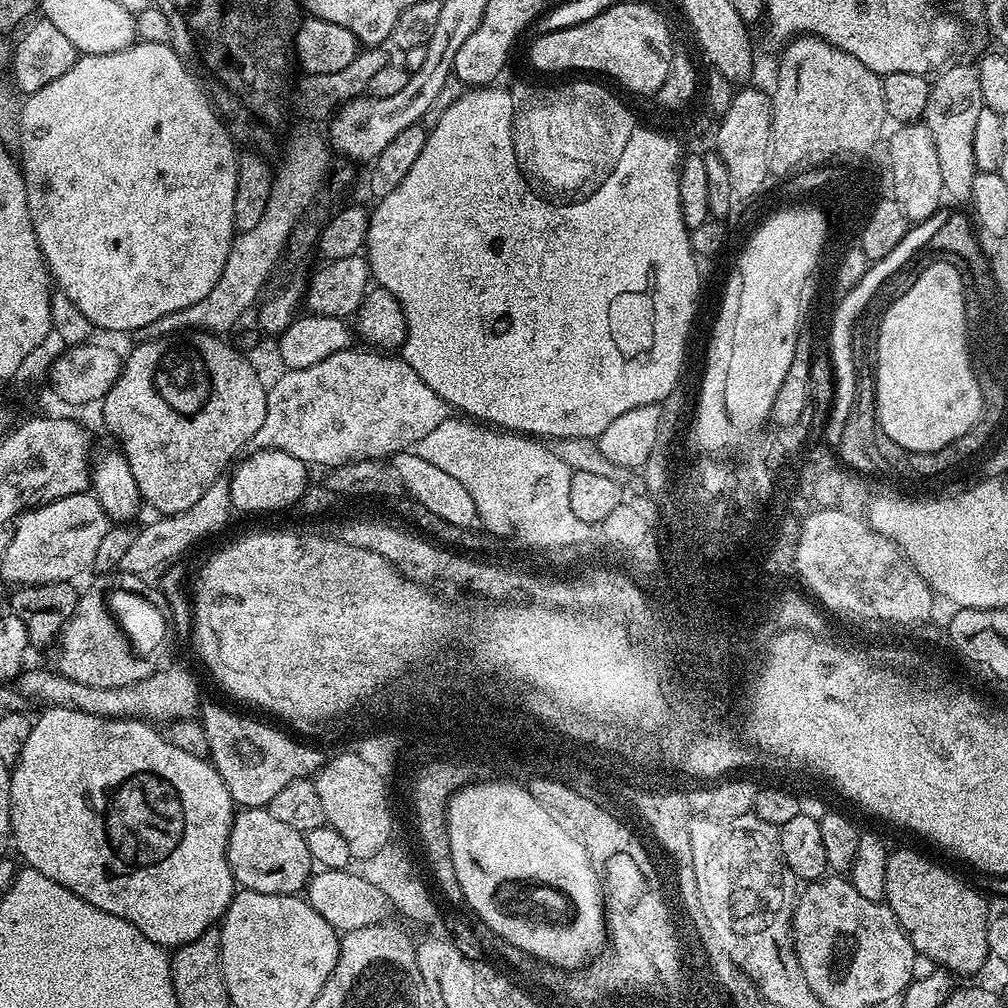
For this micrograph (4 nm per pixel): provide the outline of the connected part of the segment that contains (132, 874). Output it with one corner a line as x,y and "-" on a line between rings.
48,706
43,710
45,712
40,717
38,715
35,717
30,738
26,738
26,746
22,748
20,760
10,772
12,778
10,782
11,839
14,841
14,848
24,855
23,863
29,868
46,874
46,878
66,886
98,910
130,922
138,931
146,934
150,942
159,944
165,950
175,950
180,945
201,936
228,911
228,907
232,904
232,897
238,891
228,861
228,839
232,829
234,801
226,782
222,782
218,770
208,760
194,758
194,754
186,754
186,750
178,750
178,746
170,746
167,738
157,729
155,732
152,729
155,727
147,723
133,722
128,718
95,716
73,707

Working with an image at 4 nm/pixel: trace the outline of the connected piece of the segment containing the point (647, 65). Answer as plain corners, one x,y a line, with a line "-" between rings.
619,2
603,10
597,17
590,18
580,25
572,25
566,29
558,29
553,32
545,32
537,35
528,56
532,64
540,72
564,72
567,68
577,68
577,73
592,74
588,72
605,72
613,76
628,92
637,92
640,96
655,97
660,91
662,82
672,69
674,59
674,47
672,48
672,32
668,24
648,4
625,4

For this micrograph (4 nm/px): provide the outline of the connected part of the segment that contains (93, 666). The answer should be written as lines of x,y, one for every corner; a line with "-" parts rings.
100,588
83,589
76,608
68,617
59,637
59,671
68,680
95,688
121,688
144,680
154,670
143,655
137,655
128,638
109,612
108,596

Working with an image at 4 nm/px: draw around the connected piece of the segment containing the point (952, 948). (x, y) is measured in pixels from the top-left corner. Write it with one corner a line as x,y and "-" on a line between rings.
904,848
901,852
893,851
888,858
888,865
886,866
885,876
885,892
883,899
886,901
887,906
890,910
894,910
896,920
902,926
902,930
910,938
910,942
916,947
917,953
921,957
924,956
928,960
933,960
933,965
939,966
941,969
947,970
949,973
955,974
957,977
960,976
972,976
980,967
983,966
987,960
990,960
990,953
988,950
988,926
990,923
990,911
988,912
988,904
971,888
968,884
963,884
958,877
952,872
947,872
940,864
935,864
932,860
927,860
920,852
911,852
910,849

